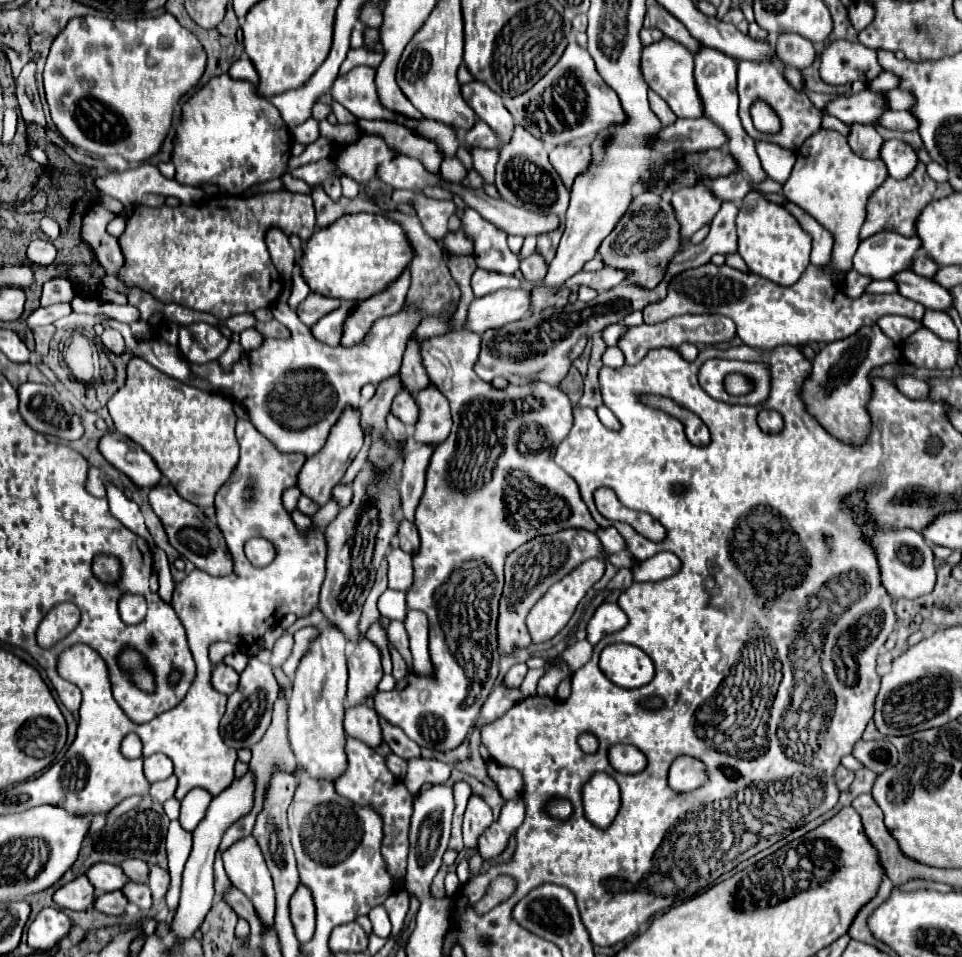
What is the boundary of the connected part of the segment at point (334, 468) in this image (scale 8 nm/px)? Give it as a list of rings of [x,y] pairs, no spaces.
[[[346,410],[342,414],[342,418],[338,420],[338,424],[332,428],[330,432],[330,438],[324,446],[322,452],[318,452],[316,456],[308,458],[300,470],[300,476],[298,476],[298,488],[304,496],[308,496],[314,504],[318,506],[324,506],[328,500],[330,500],[330,490],[342,480],[344,472],[348,470],[348,466],[352,464],[352,460],[356,458],[356,454],[360,452],[362,444],[364,444],[364,436],[362,436],[362,430],[360,430],[360,412],[356,410]]]

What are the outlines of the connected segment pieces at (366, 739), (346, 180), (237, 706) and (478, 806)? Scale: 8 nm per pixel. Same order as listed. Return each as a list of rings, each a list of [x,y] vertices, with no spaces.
[[[358,704],[356,708],[346,708],[344,730],[348,736],[354,736],[356,740],[368,744],[370,748],[376,748],[382,742],[378,714],[366,704]]]
[[[342,176],[340,178],[340,182],[342,182],[342,194],[348,198],[354,198],[354,196],[358,196],[358,190],[360,190],[360,186],[358,186],[358,182],[354,180],[354,178],[350,178],[350,176]]]
[[[256,656],[248,660],[248,668],[240,674],[240,684],[234,694],[228,696],[226,712],[220,722],[220,734],[230,748],[250,748],[254,746],[270,726],[272,708],[278,698],[278,682],[274,676],[274,668],[266,662],[260,662]]]
[[[472,794],[464,812],[464,846],[476,848],[478,836],[494,822],[490,806],[484,802],[482,796]]]

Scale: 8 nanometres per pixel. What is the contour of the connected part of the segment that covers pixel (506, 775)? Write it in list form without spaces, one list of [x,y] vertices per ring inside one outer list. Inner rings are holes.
[[[493,760],[486,761],[488,774],[496,782],[504,800],[512,800],[522,794],[523,777],[512,767],[500,766]]]

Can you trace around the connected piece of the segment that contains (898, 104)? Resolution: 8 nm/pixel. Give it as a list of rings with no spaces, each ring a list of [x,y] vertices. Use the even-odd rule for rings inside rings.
[[[894,88],[886,92],[886,98],[890,102],[890,110],[910,110],[914,104],[912,92],[904,92],[902,88]]]

